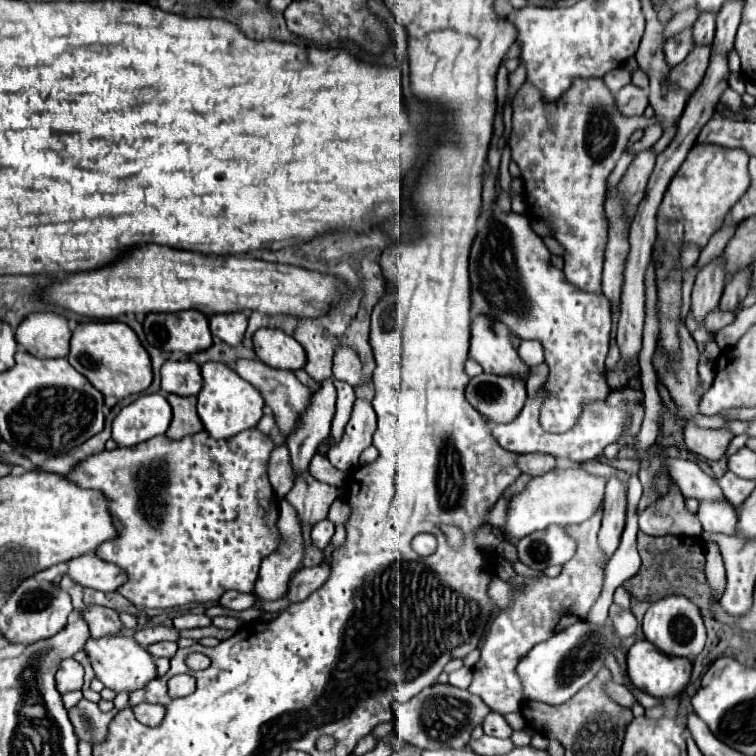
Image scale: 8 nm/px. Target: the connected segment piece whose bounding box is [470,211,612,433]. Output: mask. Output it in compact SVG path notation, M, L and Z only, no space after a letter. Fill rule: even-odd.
M494 213L480 225L470 253L470 281L472 281L472 307L476 313L484 313L510 327L510 331L522 339L538 339L546 351L546 363L550 367L544 387L550 391L546 397L540 423L548 433L568 431L580 417L582 403L604 399L610 389L604 379L604 359L610 341L610 301L604 295L594 295L576 289L564 277L564 273L550 263L550 251L542 239L532 231L526 215L518 213Z

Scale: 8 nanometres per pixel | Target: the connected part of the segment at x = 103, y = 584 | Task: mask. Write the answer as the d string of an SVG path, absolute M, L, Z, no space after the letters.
M94 553L72 559L68 563L68 577L78 585L96 591L116 591L126 581L126 575L116 565L100 561Z

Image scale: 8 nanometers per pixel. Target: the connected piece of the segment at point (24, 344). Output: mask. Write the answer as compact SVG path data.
M56 313L28 315L16 329L20 349L38 359L56 359L68 355L72 331L68 321Z

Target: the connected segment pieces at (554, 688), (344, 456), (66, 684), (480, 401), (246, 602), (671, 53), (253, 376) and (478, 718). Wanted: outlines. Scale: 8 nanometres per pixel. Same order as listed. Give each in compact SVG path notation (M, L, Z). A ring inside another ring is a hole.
M578 621L572 627L556 633L548 641L538 643L516 667L524 699L542 701L546 705L566 703L588 681L592 681L592 677L604 665L606 653L612 653L612 641L614 635L606 627L592 625L588 621Z
M356 399L352 419L346 425L346 433L342 441L334 445L328 453L330 463L344 473L350 473L352 469L356 469L360 465L358 463L360 453L372 445L372 435L376 431L376 425L378 425L378 419L372 409L372 403L366 399Z
M66 659L60 663L60 669L56 673L56 689L60 695L68 693L68 691L80 691L82 689L82 677L84 677L84 669L78 661L74 659Z
M482 373L470 379L466 399L488 421L508 423L526 401L526 381L514 375Z
M226 591L224 597L220 597L220 601L218 601L218 605L232 609L232 611L250 609L250 607L254 607L254 603L256 603L256 597L252 593L244 595L244 593L238 593L238 591Z
M690 27L684 29L678 37L670 39L666 43L666 51L664 51L664 59L670 67L676 67L678 63L682 63L686 59L686 55L692 49L692 35L690 35Z
M238 359L238 361L234 363L234 371L236 371L242 379L246 379L248 383L252 383L252 385L262 393L266 405L272 409L272 413L274 413L274 417L276 417L276 421L278 421L278 427L280 427L286 435L290 435L290 433L294 431L300 415L304 413L306 405L310 403L312 391L310 391L306 385L302 385L302 383L294 377L292 371L278 371L278 369L274 369L274 367L266 367L266 363L262 363L260 359Z
M430 685L422 689L416 697L412 697L406 703L394 703L394 733L420 749L462 749L470 741L470 733L476 725L484 721L484 717L490 713L490 707L480 699L474 697L468 691L462 691L454 685Z

